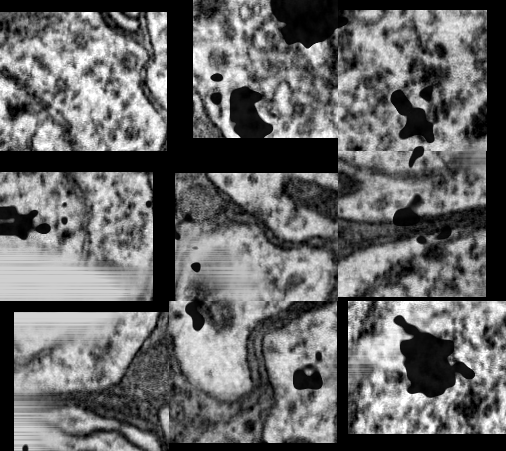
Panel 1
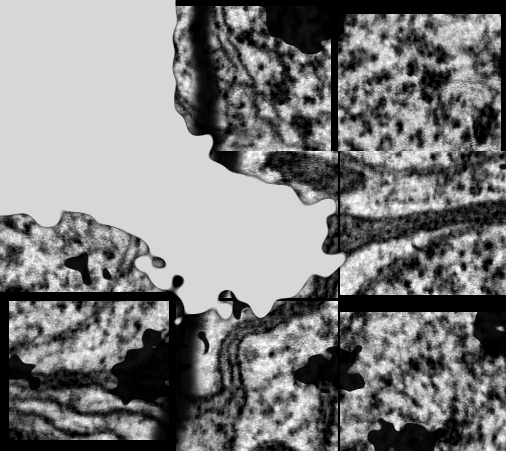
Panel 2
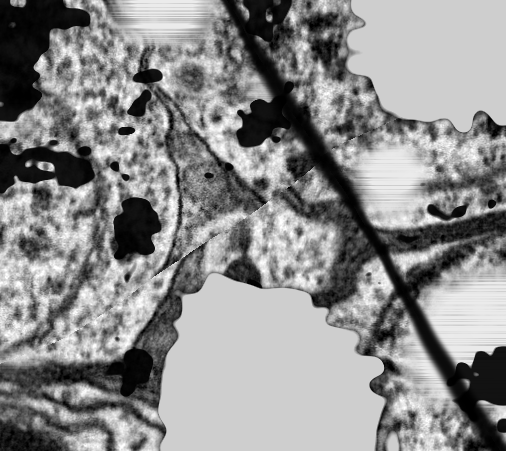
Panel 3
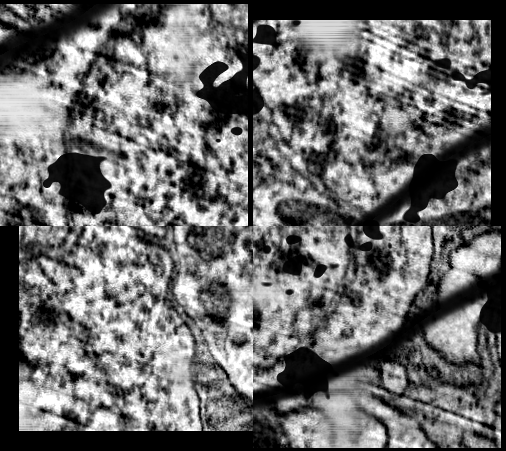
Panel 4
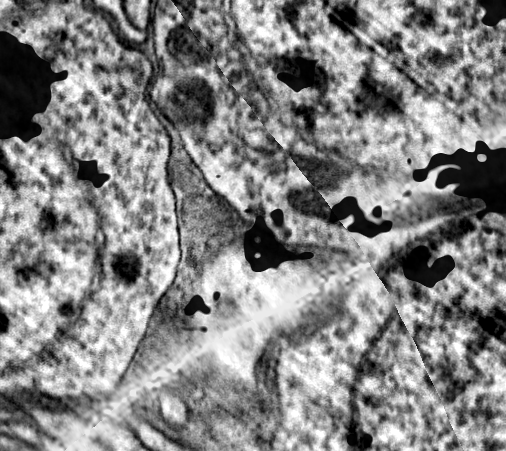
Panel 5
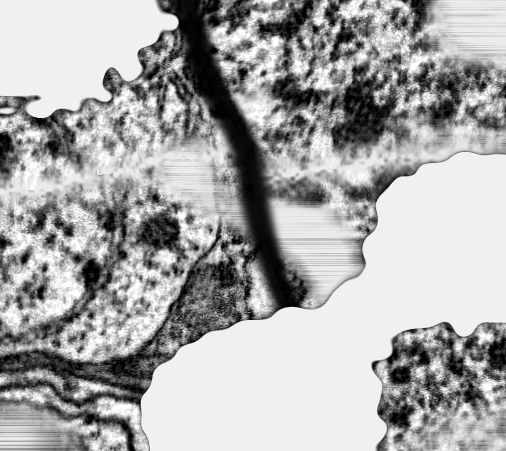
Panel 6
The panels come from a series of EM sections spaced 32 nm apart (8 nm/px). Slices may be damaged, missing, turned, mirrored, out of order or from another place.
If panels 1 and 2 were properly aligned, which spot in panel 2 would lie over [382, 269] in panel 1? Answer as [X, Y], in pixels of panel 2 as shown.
[384, 264]

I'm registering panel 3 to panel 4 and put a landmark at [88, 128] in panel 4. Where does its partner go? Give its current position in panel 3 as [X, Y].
[388, 354]

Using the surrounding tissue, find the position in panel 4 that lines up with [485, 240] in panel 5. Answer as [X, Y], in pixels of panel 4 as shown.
[216, 11]

